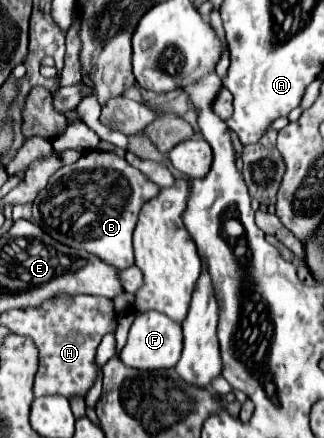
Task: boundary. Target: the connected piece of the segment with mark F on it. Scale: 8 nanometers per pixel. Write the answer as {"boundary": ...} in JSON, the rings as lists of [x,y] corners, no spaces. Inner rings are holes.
{"boundary":[[[150,310],[136,316],[128,334],[128,342],[120,352],[120,360],[136,370],[164,370],[176,366],[176,362],[180,360],[180,352],[182,352],[182,328],[174,324],[166,314]]]}

